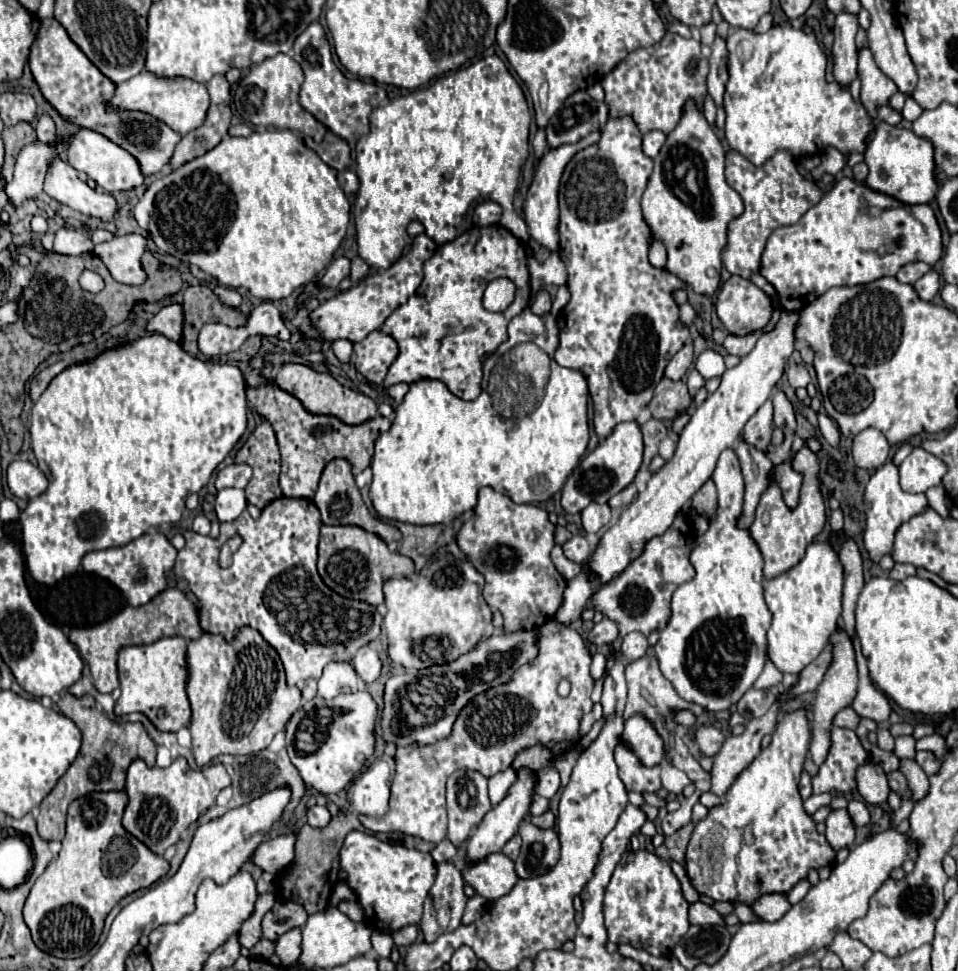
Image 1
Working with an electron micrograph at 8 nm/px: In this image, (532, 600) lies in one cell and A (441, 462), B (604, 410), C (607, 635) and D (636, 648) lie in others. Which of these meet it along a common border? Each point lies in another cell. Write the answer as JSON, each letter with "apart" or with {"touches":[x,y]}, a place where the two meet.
{"A":{"touches":[499,493]},"B":"apart","C":"apart","D":"apart"}

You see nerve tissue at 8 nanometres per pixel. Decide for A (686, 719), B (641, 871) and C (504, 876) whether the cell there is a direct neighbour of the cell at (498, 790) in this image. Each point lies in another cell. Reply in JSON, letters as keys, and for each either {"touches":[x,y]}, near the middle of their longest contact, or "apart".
{"A":"apart","B":"apart","C":"apart"}

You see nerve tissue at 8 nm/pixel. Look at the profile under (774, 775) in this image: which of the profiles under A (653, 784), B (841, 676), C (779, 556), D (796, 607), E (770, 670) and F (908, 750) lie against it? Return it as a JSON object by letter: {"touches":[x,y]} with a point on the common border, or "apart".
{"A":"apart","B":{"touches":[810,734]},"C":"apart","D":"apart","E":"apart","F":"apart"}

